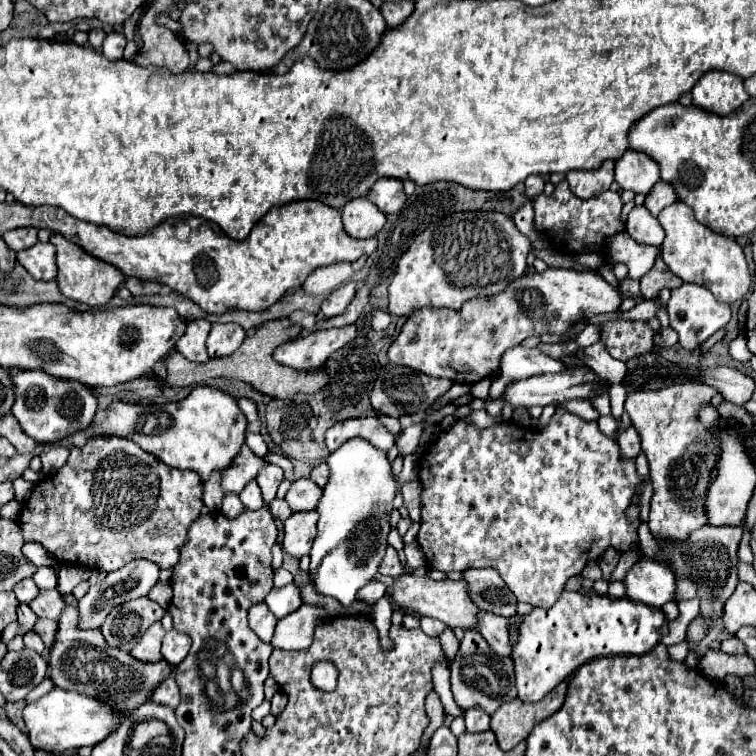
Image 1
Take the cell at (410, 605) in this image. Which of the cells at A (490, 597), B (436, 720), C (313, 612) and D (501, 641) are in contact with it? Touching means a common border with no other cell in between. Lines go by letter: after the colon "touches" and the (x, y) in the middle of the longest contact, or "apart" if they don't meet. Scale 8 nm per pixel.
A: touches (470, 597)
B: apart
C: apart
D: touches (475, 619)

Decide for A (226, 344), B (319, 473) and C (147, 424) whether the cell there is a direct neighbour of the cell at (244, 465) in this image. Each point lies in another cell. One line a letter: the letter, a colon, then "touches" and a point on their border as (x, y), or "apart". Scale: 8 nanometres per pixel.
A: apart
B: apart
C: touches (233, 458)

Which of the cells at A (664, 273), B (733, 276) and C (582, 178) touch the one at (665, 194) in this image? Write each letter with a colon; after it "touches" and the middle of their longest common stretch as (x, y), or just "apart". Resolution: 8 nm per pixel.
A: apart
B: touches (666, 206)
C: apart

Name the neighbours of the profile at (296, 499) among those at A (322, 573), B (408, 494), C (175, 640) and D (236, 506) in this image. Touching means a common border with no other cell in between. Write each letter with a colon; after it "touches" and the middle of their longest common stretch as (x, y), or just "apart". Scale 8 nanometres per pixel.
A: touches (320, 498)
B: apart
C: apart
D: apart

